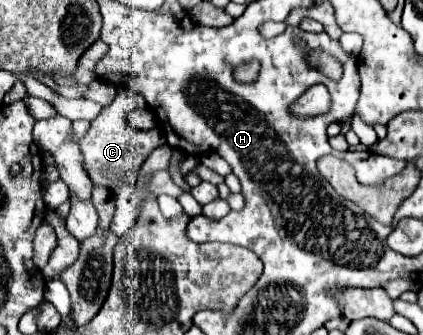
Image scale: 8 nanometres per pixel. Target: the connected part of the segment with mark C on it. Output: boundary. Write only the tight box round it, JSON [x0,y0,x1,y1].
[80,99,166,189]

